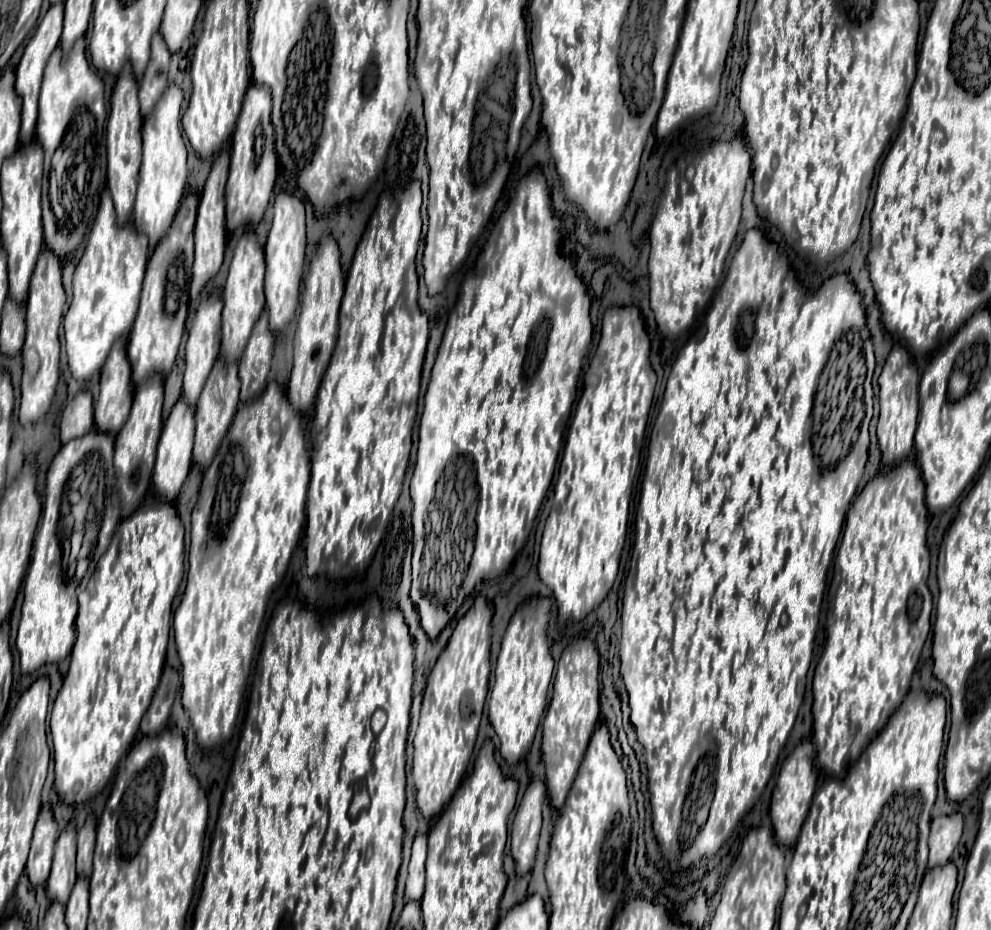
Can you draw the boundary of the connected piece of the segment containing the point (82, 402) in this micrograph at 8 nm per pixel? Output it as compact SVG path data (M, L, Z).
M89 391L79 393L61 415L61 443L83 437L93 429L93 397Z

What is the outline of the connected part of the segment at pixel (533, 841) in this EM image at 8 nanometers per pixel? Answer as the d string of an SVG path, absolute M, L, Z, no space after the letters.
M531 781L517 811L511 833L511 855L515 859L519 877L529 873L535 863L539 831L541 831L543 799L545 799L545 785L541 781Z

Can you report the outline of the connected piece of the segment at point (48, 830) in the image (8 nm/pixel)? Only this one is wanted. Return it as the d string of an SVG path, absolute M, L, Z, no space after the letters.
M43 807L35 825L31 853L27 861L27 875L33 885L45 885L51 873L53 861L53 847L57 841L57 823L49 807Z

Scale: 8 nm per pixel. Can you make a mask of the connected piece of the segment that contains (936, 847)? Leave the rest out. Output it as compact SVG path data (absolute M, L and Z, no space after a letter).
M943 815L933 819L931 837L929 837L929 869L937 865L945 865L951 859L951 853L959 845L963 833L961 815Z

